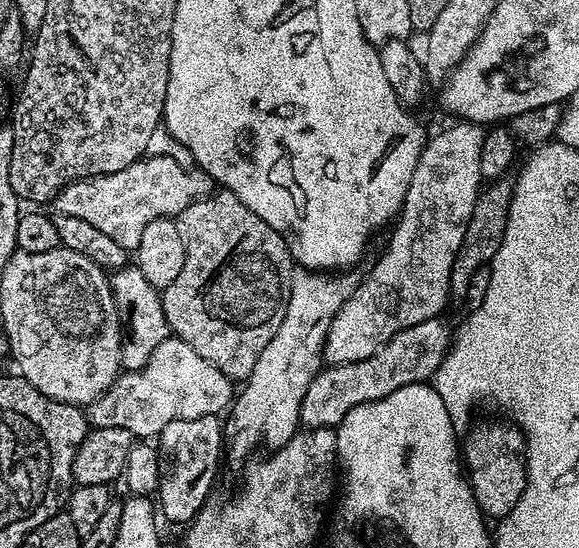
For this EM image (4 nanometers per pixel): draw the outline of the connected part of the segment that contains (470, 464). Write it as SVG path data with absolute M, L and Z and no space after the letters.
M505 423L490 424L486 432L474 432L464 440L464 468L470 489L479 508L490 518L507 516L516 502L520 502L520 494L526 485L526 437L517 424Z

